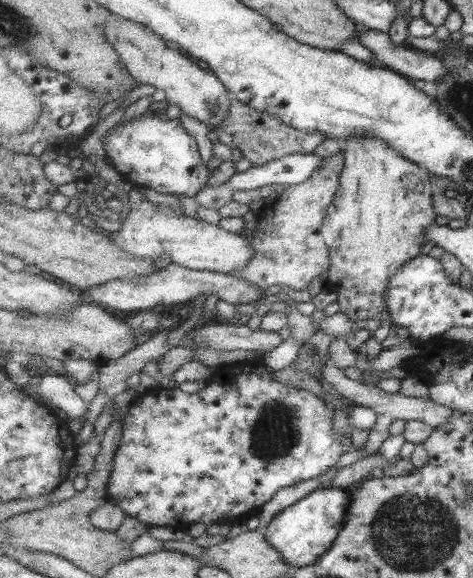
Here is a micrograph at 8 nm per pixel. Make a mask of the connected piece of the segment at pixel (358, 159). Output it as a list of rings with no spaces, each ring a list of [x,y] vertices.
[[[358,135],[347,138],[342,145],[346,160],[341,174],[341,187],[329,208],[329,216],[326,217],[321,234],[330,249],[331,268],[328,270],[328,278],[337,285],[337,301],[341,304],[341,312],[355,323],[374,319],[376,314],[387,310],[385,290],[389,287],[389,280],[398,269],[422,255],[422,246],[428,242],[428,228],[436,223],[437,211],[433,205],[428,172],[400,156],[384,140]]]

